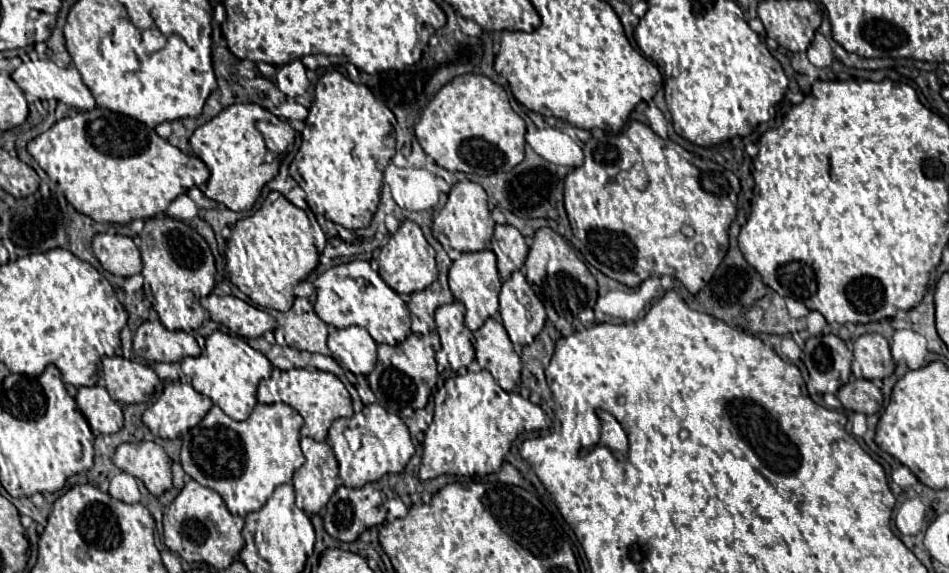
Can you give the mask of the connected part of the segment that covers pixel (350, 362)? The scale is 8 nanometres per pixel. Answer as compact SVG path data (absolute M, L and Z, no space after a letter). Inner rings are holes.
M363 327L335 329L327 339L333 359L353 375L367 375L377 361L377 343Z

